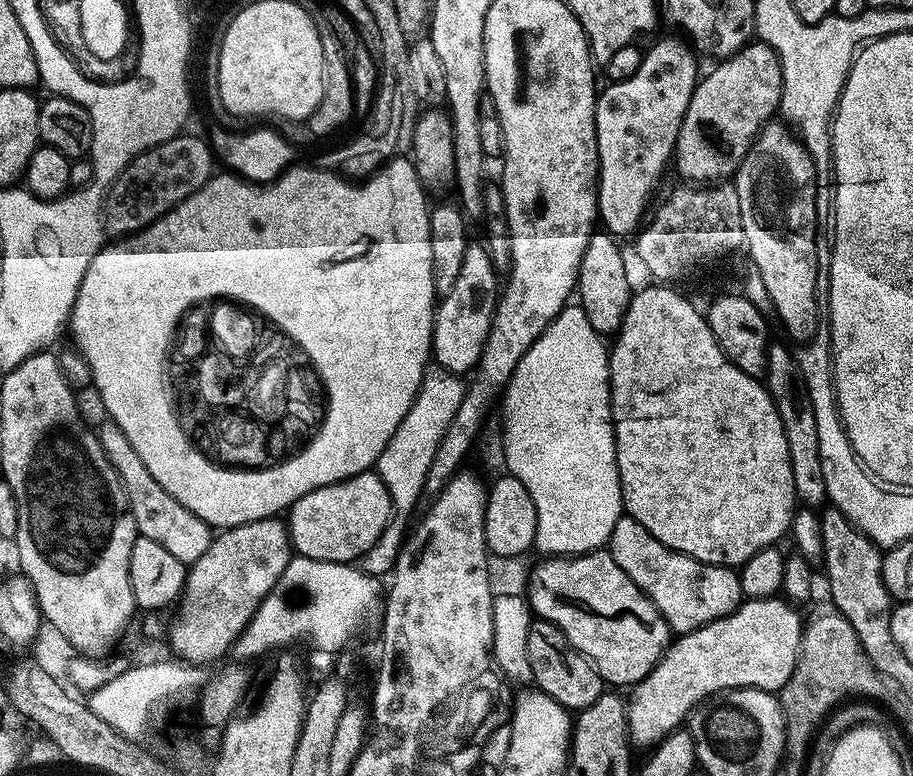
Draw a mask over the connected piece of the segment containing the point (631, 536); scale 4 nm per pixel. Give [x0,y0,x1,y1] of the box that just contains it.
[606,515,742,630]

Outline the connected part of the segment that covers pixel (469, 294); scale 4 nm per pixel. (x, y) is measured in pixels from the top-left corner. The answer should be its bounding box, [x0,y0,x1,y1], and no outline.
[431,243,498,374]

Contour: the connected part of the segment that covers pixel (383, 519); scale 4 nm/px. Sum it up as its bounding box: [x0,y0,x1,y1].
[286,470,394,564]

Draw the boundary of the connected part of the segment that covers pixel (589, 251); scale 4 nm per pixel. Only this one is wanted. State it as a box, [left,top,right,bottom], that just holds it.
[576,231,634,334]

